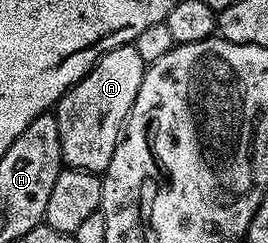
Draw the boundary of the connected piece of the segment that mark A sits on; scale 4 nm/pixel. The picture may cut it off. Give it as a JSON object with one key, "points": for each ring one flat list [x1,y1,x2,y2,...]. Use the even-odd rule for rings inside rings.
{"points":[[134,44,115,46,113,50,106,50,103,56,92,65,90,72,86,76,82,76,82,80,78,80,76,86,71,86,71,88,60,97,60,101,57,102,54,107,54,113,56,115,56,123,58,124,58,136,60,137,60,156,65,167,73,170,85,170,91,174,103,175,104,169,108,167,110,160,114,156,114,148,120,142,120,136,124,132,124,124,128,121,128,113,134,108,134,100,138,96,138,88,142,88,145,69,146,64,142,60,142,56,138,56,138,48]]}

